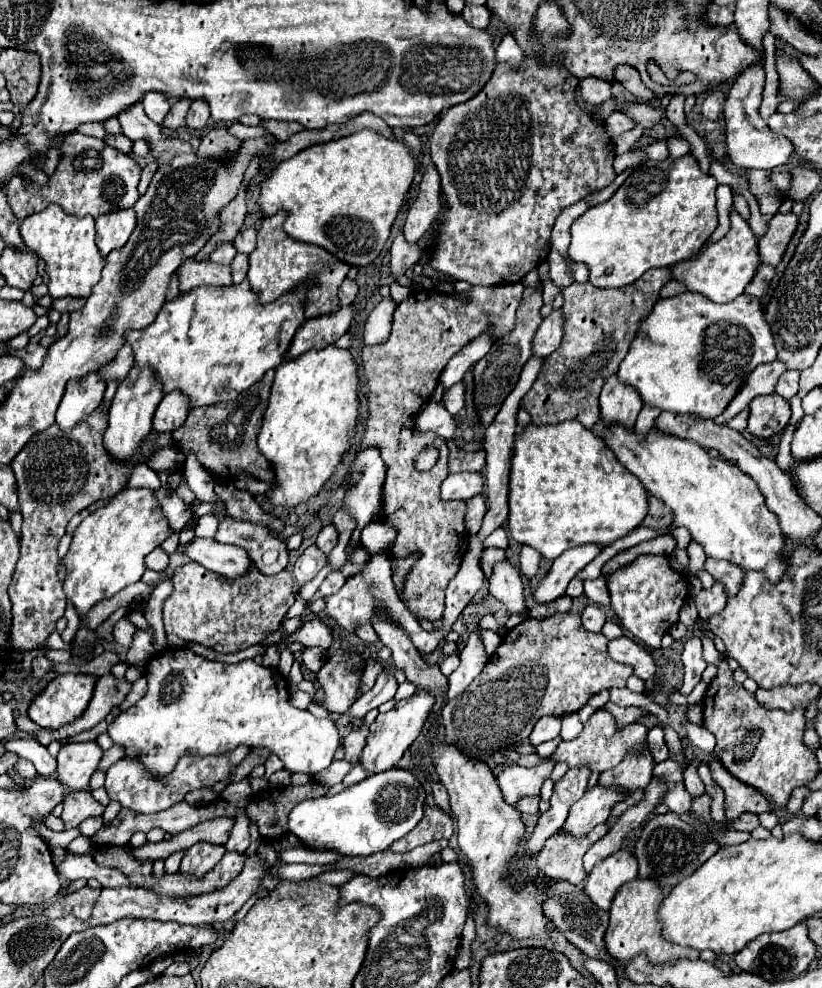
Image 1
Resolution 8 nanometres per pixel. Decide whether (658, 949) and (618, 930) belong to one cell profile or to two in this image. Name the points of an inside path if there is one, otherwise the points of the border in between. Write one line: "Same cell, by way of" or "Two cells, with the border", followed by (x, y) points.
Same cell, by way of (629, 943)

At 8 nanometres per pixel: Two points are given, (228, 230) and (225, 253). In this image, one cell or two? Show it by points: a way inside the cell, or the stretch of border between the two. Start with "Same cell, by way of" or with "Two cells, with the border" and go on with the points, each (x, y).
Two cells, with the border (209, 259), (209, 256), (219, 247), (219, 244), (224, 243), (224, 241), (231, 243)

